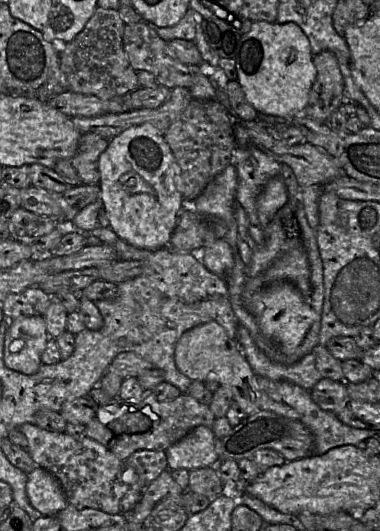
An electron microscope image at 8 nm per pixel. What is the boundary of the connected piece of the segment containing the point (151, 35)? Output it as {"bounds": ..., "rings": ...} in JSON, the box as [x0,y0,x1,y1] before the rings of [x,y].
{"bounds":[123,21,201,90],"rings":[[[144,21],[125,24],[123,31],[123,48],[130,65],[135,71],[150,72],[160,86],[170,90],[176,87],[189,89],[195,84],[195,76],[201,71],[200,66],[185,65],[169,54],[166,41]]]}

